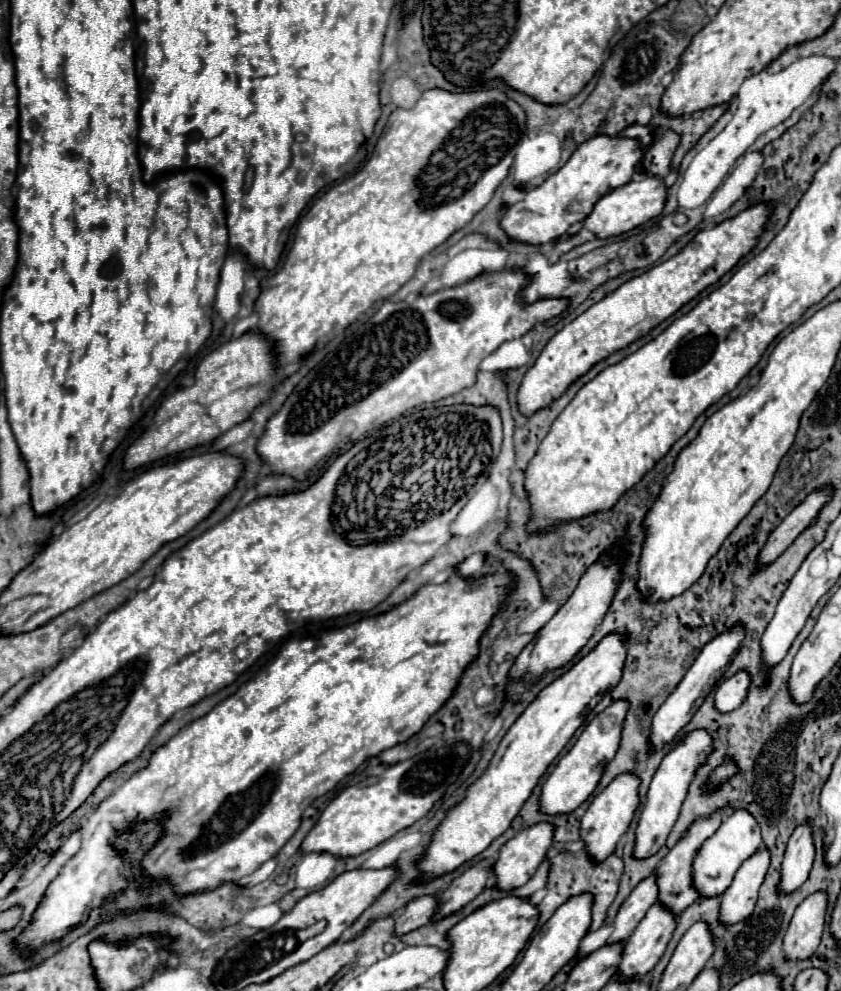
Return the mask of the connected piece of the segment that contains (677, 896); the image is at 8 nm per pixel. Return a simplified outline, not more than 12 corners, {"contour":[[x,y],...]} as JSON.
{"contour":[[727,811],[695,821],[655,869],[657,903],[675,917],[697,899],[691,863]]}

